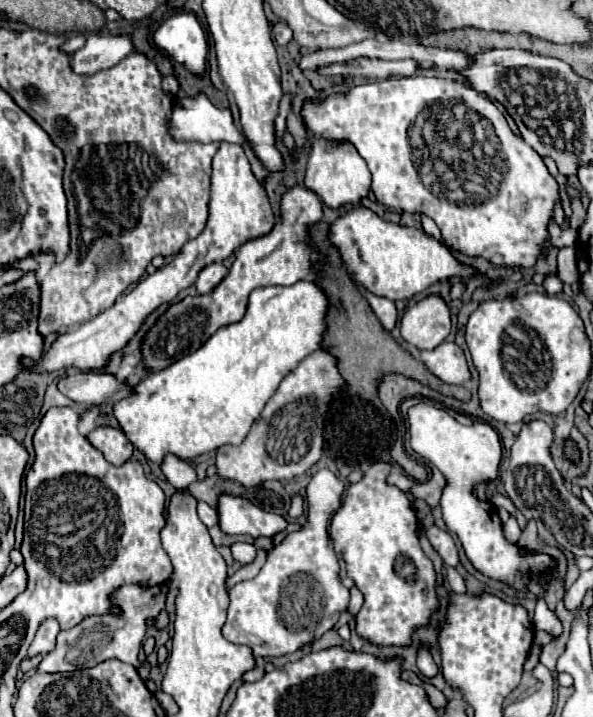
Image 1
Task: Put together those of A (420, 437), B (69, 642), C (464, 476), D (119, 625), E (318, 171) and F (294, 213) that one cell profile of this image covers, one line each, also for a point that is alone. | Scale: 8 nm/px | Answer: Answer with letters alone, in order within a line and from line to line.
A C
B D
E
F

